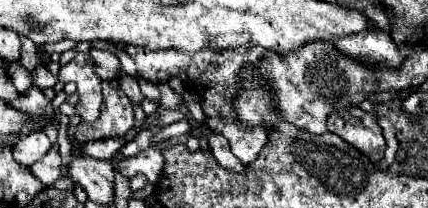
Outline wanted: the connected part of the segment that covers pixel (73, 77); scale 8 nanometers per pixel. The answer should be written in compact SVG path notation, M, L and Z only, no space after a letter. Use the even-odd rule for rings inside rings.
M79 53L59 71L59 81L63 83L73 81L77 85L79 101L75 105L75 111L83 121L97 121L103 101L103 93L101 93L103 79L95 75L93 71L95 63L91 61L88 54Z

